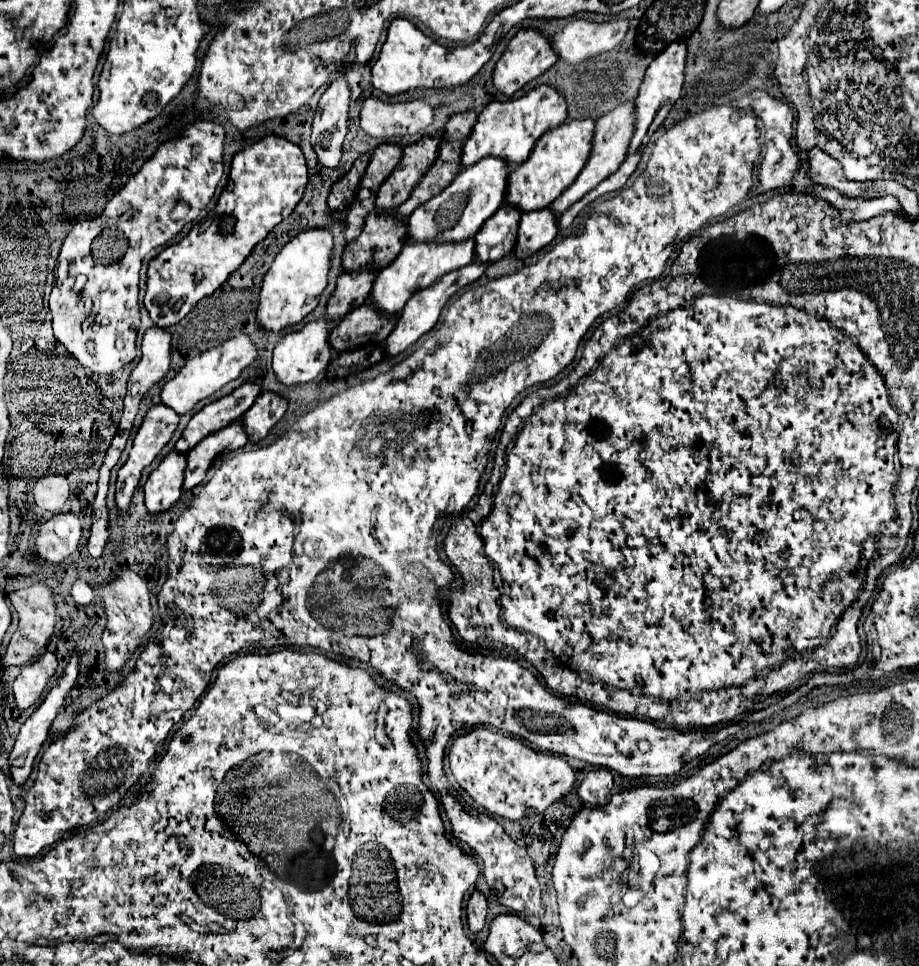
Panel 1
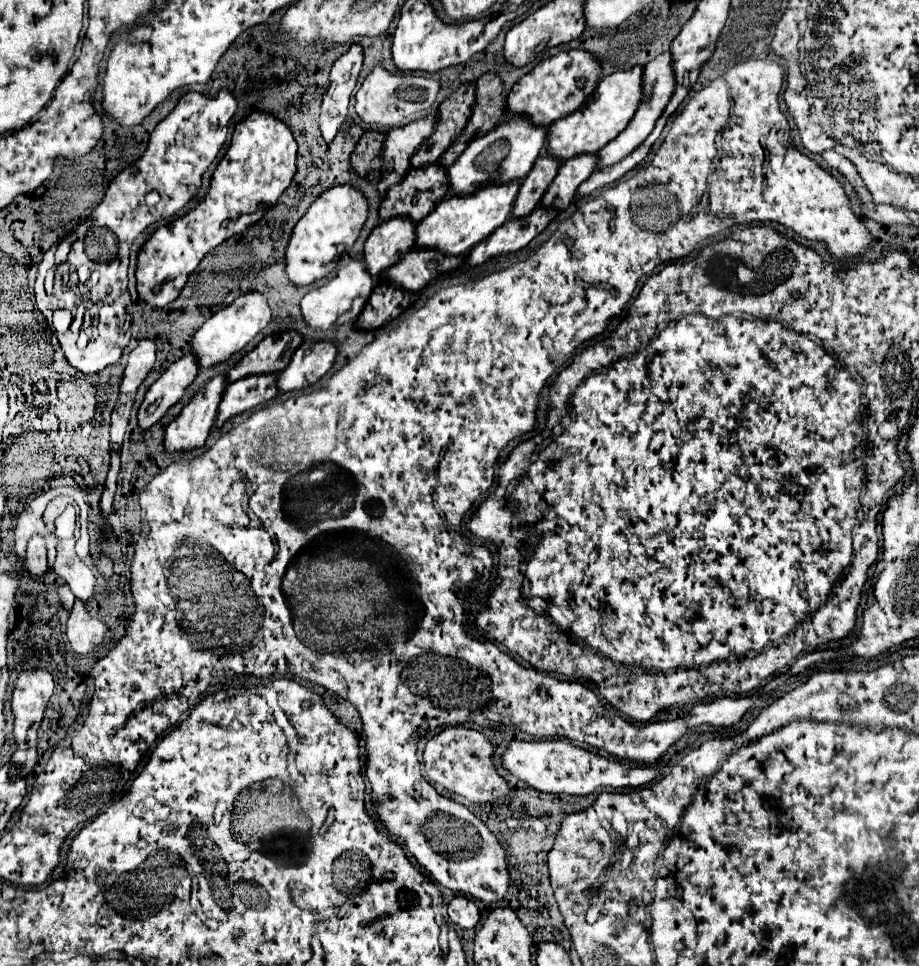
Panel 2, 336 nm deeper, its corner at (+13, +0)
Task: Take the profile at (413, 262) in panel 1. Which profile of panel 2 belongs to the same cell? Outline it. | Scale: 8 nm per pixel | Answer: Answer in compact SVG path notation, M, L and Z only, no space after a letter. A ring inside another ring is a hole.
M521 182L491 184L475 192L475 196L449 196L417 224L417 248L441 250L443 254L463 254L475 244L483 242L493 230L511 218L513 202Z

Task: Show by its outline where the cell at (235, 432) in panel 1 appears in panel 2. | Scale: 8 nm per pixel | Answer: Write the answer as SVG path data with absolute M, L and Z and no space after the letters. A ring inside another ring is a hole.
M257 374L257 376L245 376L237 382L231 382L219 404L215 428L221 428L233 414L251 410L275 398L277 396L277 376L279 374Z

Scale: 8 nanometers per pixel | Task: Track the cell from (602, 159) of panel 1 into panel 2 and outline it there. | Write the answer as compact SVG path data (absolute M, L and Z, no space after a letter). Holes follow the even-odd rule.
M663 52L655 60L651 60L645 68L645 74L643 74L643 102L641 102L637 114L633 116L631 124L615 140L611 140L605 148L599 150L601 166L617 164L625 156L629 156L639 144L643 144L643 140L651 134L651 128L655 128L655 122L663 114L663 108L667 106L667 100L671 100L671 92L675 92L675 74L673 74L673 68L671 68L671 52Z

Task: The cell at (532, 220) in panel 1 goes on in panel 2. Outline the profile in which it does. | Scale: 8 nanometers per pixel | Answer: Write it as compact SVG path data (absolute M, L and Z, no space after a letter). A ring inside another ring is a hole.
M597 154L591 156L575 156L571 160L565 160L559 168L559 174L555 176L553 184L545 192L541 204L543 208L555 208L565 210L571 200L575 198L575 192L581 182L585 182L595 170L599 168Z

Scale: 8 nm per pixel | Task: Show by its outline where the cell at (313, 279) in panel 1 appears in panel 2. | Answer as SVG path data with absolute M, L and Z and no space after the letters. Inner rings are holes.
M339 184L335 188L329 188L327 192L323 192L323 196L319 196L311 208L307 210L307 214L297 222L293 236L289 240L287 246L287 276L289 280L303 288L313 284L315 280L327 276L329 272L335 270L341 254L351 248L355 244L355 240L361 234L361 228L367 220L369 214L369 202L363 196L363 192L359 192L355 186L351 184Z

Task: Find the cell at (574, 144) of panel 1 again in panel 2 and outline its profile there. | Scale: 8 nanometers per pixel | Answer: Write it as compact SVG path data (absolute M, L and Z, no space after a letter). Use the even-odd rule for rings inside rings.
M635 66L629 70L619 70L605 76L597 90L589 96L581 108L577 108L567 118L559 118L555 124L549 126L549 154L557 156L559 160L573 158L577 154L599 152L605 144L609 144L615 136L627 128L631 118L639 108L639 100L643 98L643 66Z

